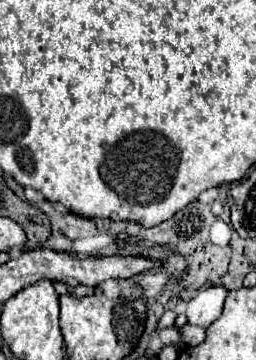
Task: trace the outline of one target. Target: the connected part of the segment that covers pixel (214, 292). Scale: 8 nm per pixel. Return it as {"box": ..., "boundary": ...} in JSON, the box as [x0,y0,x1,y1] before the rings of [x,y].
{"box":[186,286,228,328],"boundary":[[[210,286],[210,288],[198,290],[198,294],[188,302],[188,310],[186,310],[188,322],[194,326],[208,328],[212,324],[212,320],[216,320],[216,316],[220,316],[226,294],[228,294],[228,290],[224,286]]]}

